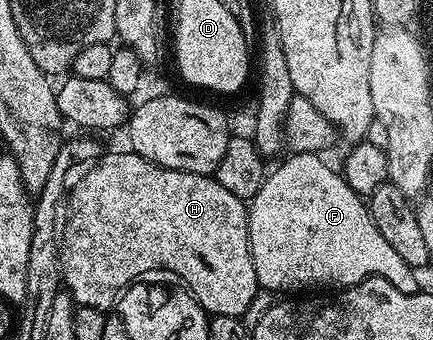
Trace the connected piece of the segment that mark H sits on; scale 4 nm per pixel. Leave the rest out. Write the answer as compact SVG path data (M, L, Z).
M132 152L124 153L102 153L101 157L86 169L83 180L79 180L79 184L75 184L75 188L70 190L67 195L69 227L66 230L64 227L63 241L61 242L61 276L64 289L73 298L74 303L77 306L99 308L108 312L116 306L118 298L125 293L127 287L132 285L137 279L140 279L137 277L155 270L167 270L183 278L184 282L182 283L187 287L189 293L193 295L193 299L204 308L206 314L210 316L231 316L232 318L244 316L251 304L251 300L255 300L259 289L257 277L255 276L255 264L249 247L249 211L246 203L242 199L231 196L231 192L227 192L227 188L223 188L223 184L219 184L216 177L208 174L192 174L191 172L168 170L159 164L149 162L138 154Z

